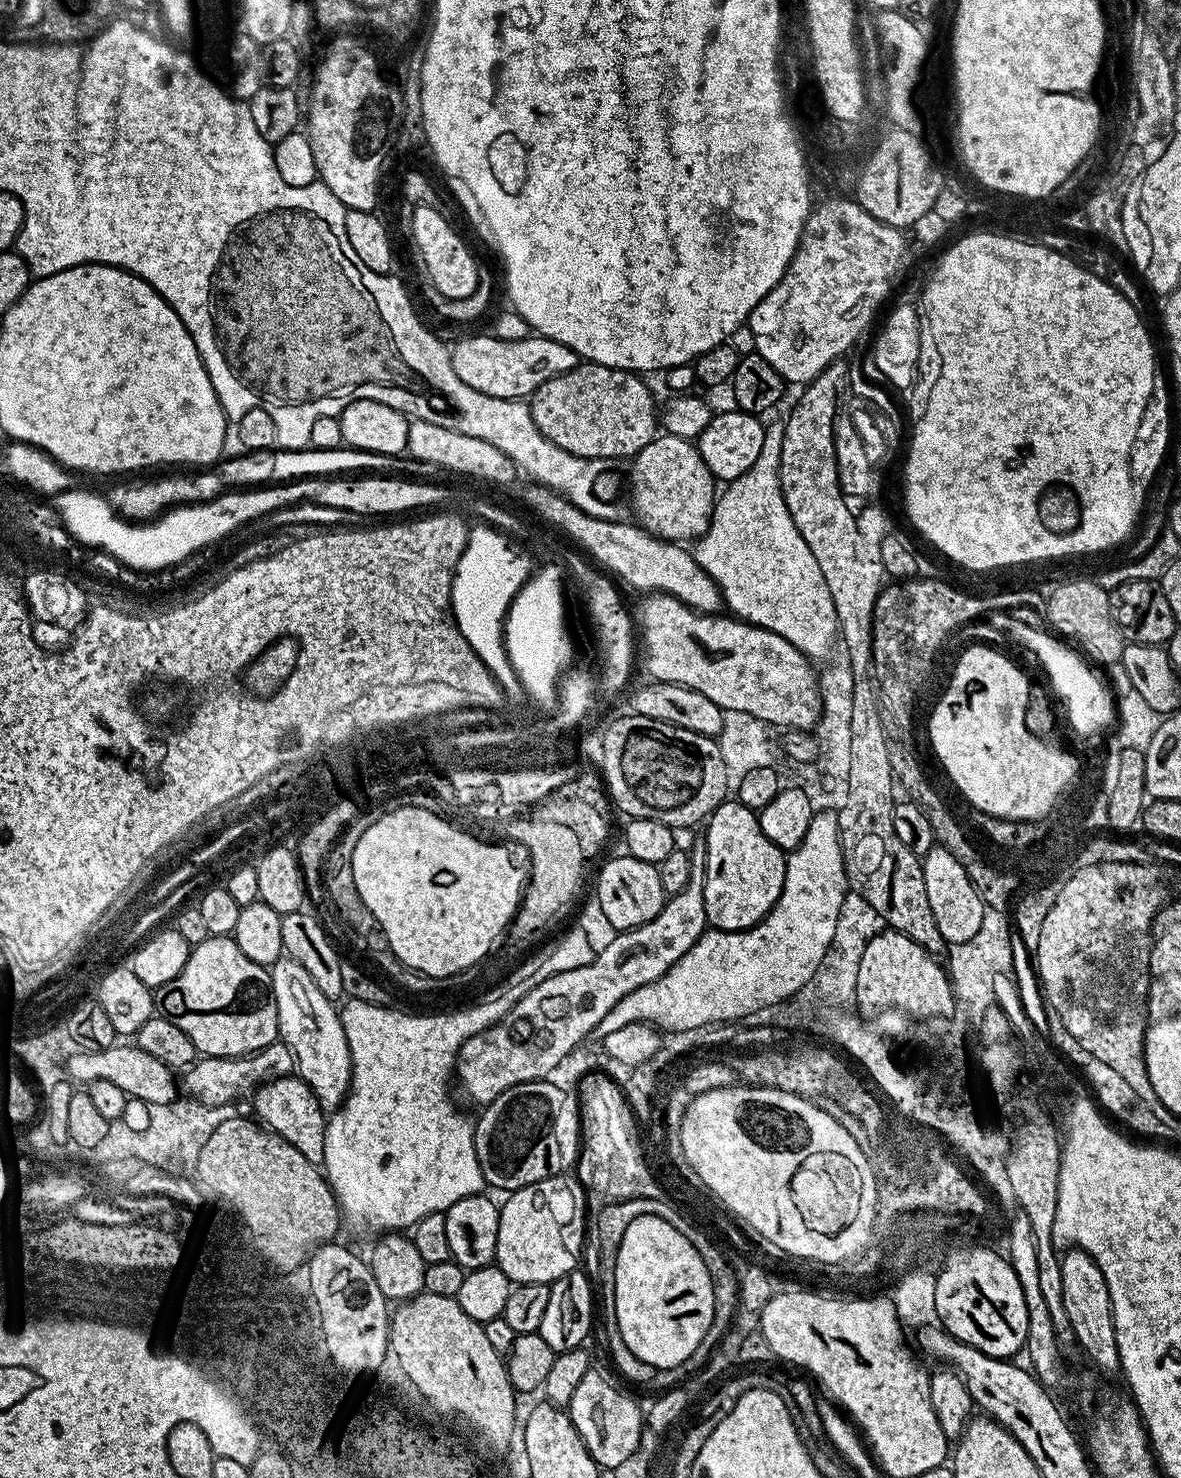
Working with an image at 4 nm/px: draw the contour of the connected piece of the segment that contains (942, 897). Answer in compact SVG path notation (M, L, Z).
M934 846L922 857L925 872L926 893L930 900L930 910L937 920L938 930L950 946L963 946L969 944L978 934L982 926L982 918L986 911L985 904L980 900L971 880L965 864L950 850Z

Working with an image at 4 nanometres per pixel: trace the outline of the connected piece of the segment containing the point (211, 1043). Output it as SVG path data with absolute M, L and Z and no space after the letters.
M209 936L206 942L195 945L188 953L188 961L183 970L173 980L166 982L162 987L153 991L152 1002L155 1011L159 1015L165 1016L170 1022L174 1022L174 1026L178 1026L178 1030L183 1030L186 1033L186 1038L190 1038L190 1042L194 1042L197 1053L204 1056L235 1056L237 1058L247 1056L253 1052L259 1052L260 1049L266 1046L277 1043L279 1037L278 1010L275 1008L269 969L258 962L250 962L250 958L246 958L246 954L242 954L242 950L238 950L232 936Z

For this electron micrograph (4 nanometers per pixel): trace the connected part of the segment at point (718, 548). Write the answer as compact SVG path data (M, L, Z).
M769 423L764 430L762 438L762 451L758 453L758 459L755 460L754 466L750 466L750 470L746 470L746 474L742 474L739 478L731 481L727 485L728 488L719 493L716 508L712 512L712 525L704 531L704 535L695 541L694 557L698 562L698 566L702 566L702 570L706 570L706 574L720 587L720 594L723 603L726 605L727 611L731 613L737 620L742 620L746 624L753 624L759 628L770 630L774 634L778 634L790 642L799 650L802 655L807 656L809 661L824 660L832 652L832 636L838 627L836 611L834 610L834 598L830 598L830 586L826 586L826 578L822 578L822 570L818 567L818 561L814 559L814 554L810 554L810 546L806 546L806 538L802 538L802 534L798 534L798 526L794 526L794 516L791 508L786 506L786 498L784 491L780 485L780 459L782 458L782 438L784 437L784 425Z

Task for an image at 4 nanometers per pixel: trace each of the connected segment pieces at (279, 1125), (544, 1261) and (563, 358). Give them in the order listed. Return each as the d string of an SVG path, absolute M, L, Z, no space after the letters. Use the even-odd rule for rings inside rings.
M289 1074L261 1084L253 1093L252 1110L269 1131L290 1142L308 1162L316 1167L323 1165L327 1115L312 1089L298 1075Z
M564 1174L551 1176L542 1182L520 1188L512 1193L510 1202L506 1202L506 1206L499 1209L494 1264L516 1284L538 1282L550 1286L558 1278L577 1271L576 1256L564 1237L564 1231L567 1230L568 1223L575 1218L576 1208L583 1206L585 1193L576 1192L577 1185L572 1185L568 1178Z
M491 334L472 336L469 340L460 340L451 349L454 374L466 382L466 386L474 386L482 394L490 394L503 400L524 400L531 397L542 382L554 378L563 372L576 367L578 357L574 350L562 346L539 334L526 337L522 342L502 342Z

